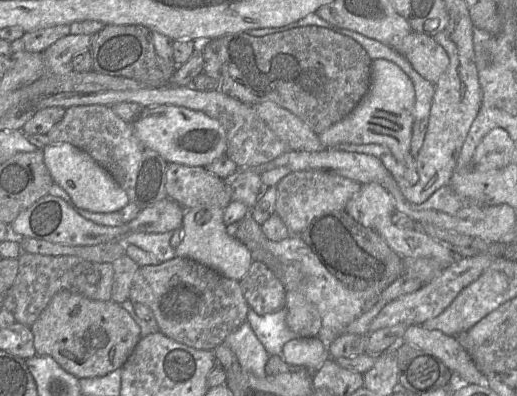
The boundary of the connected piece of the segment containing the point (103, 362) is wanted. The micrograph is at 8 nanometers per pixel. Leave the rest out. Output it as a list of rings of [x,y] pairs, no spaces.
[[[61,290],[32,324],[36,355],[52,357],[78,379],[105,376],[122,368],[141,339],[139,326],[130,314],[113,301],[96,301]]]

